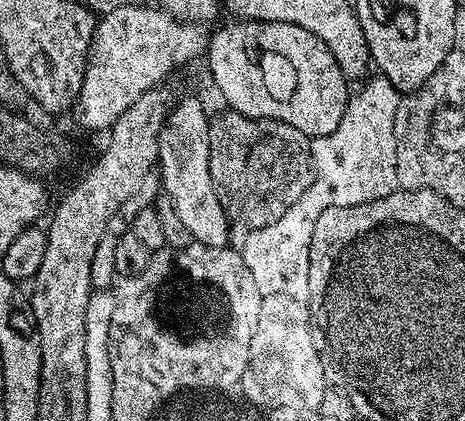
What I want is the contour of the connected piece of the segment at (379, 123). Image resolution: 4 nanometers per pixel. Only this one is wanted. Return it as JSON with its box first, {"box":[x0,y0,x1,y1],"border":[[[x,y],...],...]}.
{"box":[240,73,402,303],"border":[[[380,73],[371,74],[361,84],[358,92],[346,101],[344,117],[332,133],[310,139],[310,160],[314,163],[314,179],[308,189],[272,225],[250,231],[240,244],[242,260],[256,281],[256,289],[264,295],[296,297],[306,303],[310,298],[308,289],[308,257],[312,245],[312,229],[324,209],[360,205],[388,197],[399,190],[396,177],[396,109],[402,95]]]}

